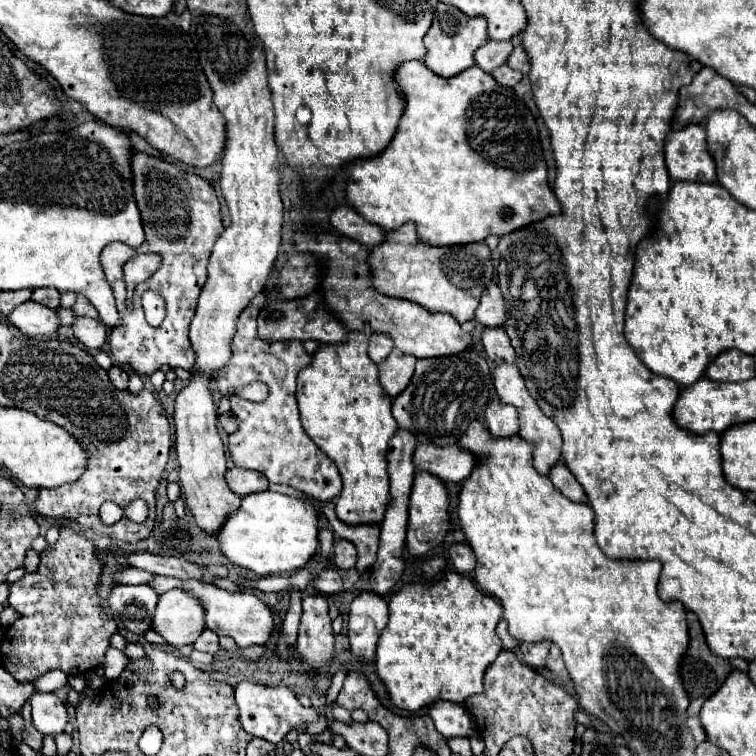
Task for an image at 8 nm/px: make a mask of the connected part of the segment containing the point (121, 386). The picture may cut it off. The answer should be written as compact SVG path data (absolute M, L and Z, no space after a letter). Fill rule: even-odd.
M113 366L113 368L109 370L109 378L111 378L111 382L113 382L113 386L115 386L117 390L127 390L127 384L129 384L129 374L127 374L123 368Z

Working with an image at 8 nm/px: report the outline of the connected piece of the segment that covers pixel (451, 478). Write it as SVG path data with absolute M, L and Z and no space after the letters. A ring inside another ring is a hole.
M421 446L413 454L417 470L429 472L445 482L463 482L473 470L473 456L459 446Z

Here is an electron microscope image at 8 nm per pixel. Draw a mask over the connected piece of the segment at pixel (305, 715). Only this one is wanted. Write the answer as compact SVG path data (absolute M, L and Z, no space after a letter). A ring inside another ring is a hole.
M241 682L235 686L235 702L239 708L239 720L245 732L263 738L267 742L281 742L293 726L303 726L319 720L315 708L305 708L297 702L297 696L287 686L261 686L253 682Z

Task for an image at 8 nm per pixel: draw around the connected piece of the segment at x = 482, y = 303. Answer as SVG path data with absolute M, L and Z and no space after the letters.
M491 280L479 300L479 306L475 310L475 320L483 326L503 326L505 312L503 312L503 296L495 280Z

